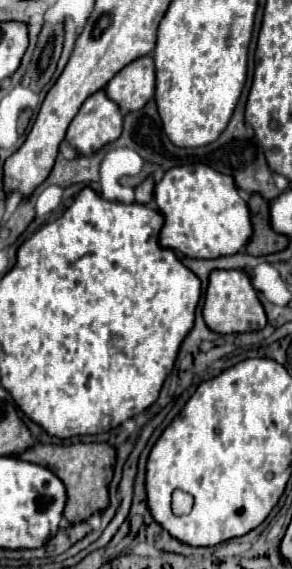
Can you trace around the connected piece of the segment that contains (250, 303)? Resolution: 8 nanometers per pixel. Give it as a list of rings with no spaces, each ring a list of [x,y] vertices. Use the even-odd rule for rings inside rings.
[[[214,270],[210,274],[210,284],[206,290],[206,302],[202,314],[206,326],[218,334],[258,332],[266,326],[266,312],[258,298],[258,292],[254,290],[252,280],[240,270]]]

